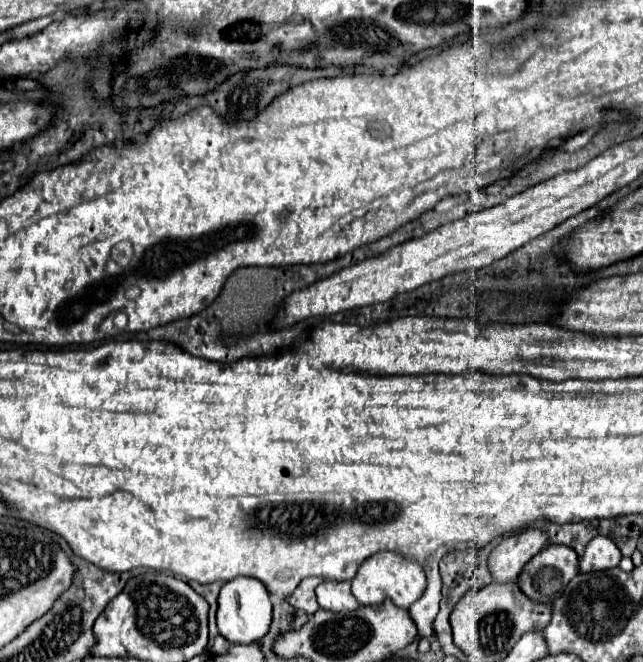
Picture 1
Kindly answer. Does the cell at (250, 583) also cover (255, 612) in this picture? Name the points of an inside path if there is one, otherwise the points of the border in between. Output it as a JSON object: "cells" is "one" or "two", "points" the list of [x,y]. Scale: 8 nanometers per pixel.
{"cells":"one","points":[[253,598]]}

